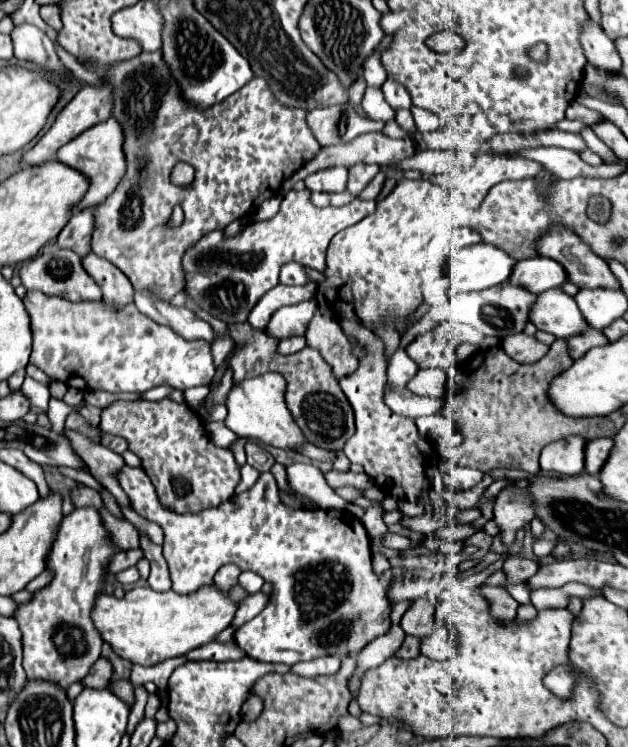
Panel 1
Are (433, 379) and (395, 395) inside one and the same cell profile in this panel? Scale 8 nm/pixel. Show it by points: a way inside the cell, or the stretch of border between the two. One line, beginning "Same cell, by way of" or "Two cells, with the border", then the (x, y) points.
Two cells, with the border (407, 386), (408, 390), (410, 390), (410, 392), (413, 392), (415, 395), (421, 395), (421, 397), (442, 398)

